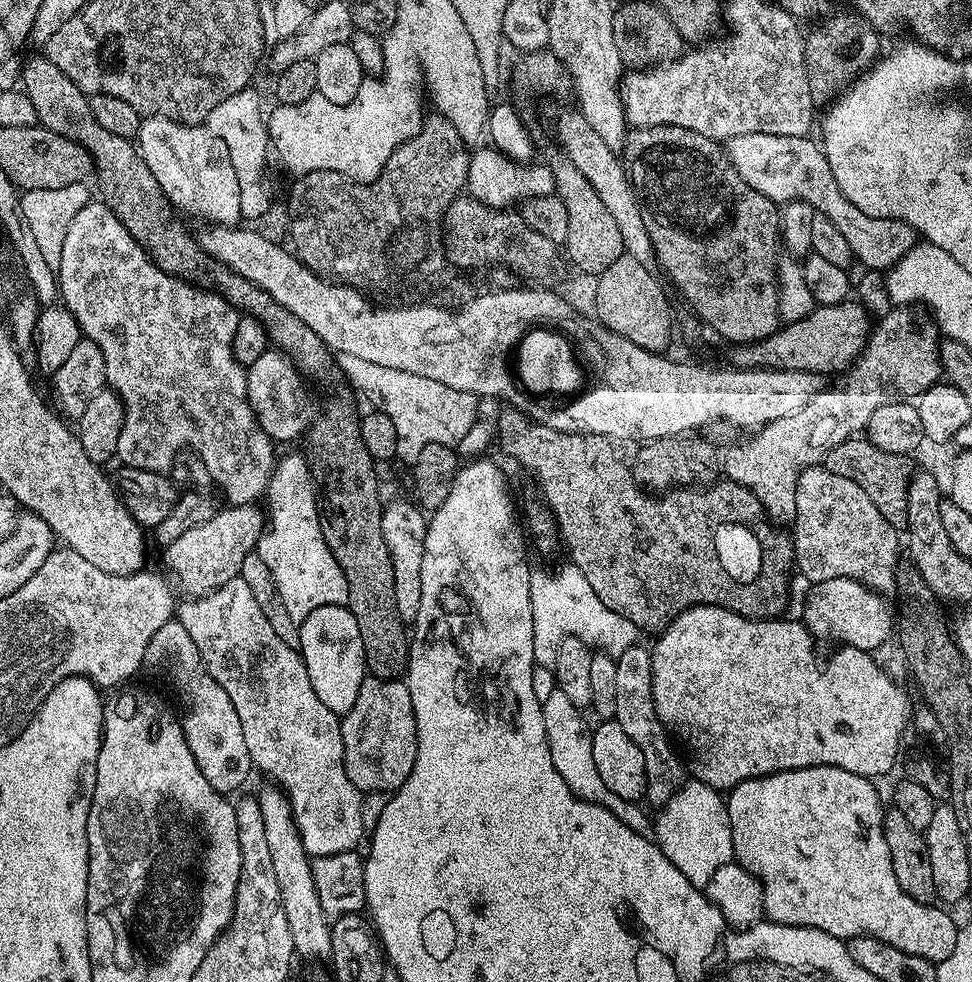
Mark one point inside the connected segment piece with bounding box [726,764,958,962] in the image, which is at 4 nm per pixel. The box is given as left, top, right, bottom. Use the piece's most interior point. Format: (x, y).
(814, 837)

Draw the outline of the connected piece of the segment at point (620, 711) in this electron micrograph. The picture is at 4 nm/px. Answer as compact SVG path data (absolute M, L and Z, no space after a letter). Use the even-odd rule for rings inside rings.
M647 647L628 648L615 657L618 675L614 681L615 720L626 734L642 750L646 762L646 800L653 806L664 804L674 795L686 779L686 764L680 761L678 753L672 749L673 741L663 722L654 710L654 686L652 685L652 653ZM672 743L672 744L671 744ZM685 772L685 773L684 773Z

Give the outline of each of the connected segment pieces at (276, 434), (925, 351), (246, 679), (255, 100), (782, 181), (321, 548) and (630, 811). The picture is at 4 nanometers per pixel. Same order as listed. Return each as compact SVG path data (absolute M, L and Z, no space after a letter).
M270 350L258 358L258 362L247 365L248 373L248 401L252 407L252 413L256 415L256 421L262 426L262 430L274 442L280 440L296 440L305 435L309 424L312 423L318 412L318 404L312 401L308 388L302 381L291 358L279 350Z
M896 306L881 315L875 321L874 327L868 333L868 340L864 344L864 351L856 357L851 368L847 369L843 377L844 384L837 388L821 387L808 398L806 406L794 414L781 420L775 420L764 425L763 428L751 433L752 440L744 440L736 444L728 453L722 456L722 472L727 479L734 481L738 486L746 486L758 502L762 502L764 513L777 526L788 526L796 519L796 483L800 472L806 466L816 466L834 446L842 442L859 437L870 422L870 414L878 406L889 403L890 397L895 394L900 398L916 398L941 379L940 345L936 340L938 329L931 319L919 316L917 309L912 306Z
M240 575L207 596L185 601L179 605L178 618L182 626L186 626L194 646L198 646L198 654L214 682L218 682L218 686L222 686L227 696L234 700L234 711L238 713L238 722L242 722L242 738L246 738L246 750L250 750L253 769L260 771L261 768L266 775L273 776L277 780L273 781L287 796L302 846L309 857L359 849L366 836L362 826L364 796L354 782L350 782L344 769L341 717L314 694L310 674L306 674L306 666L298 659L297 649L286 646L286 642L274 634L270 622L266 622L266 614L262 614L262 606L258 606L250 586L246 586Z
M255 87L243 88L238 94L226 98L222 106L214 106L206 121L209 132L223 142L230 154L230 163L234 165L234 174L238 174L238 206L245 221L256 222L259 216L268 212L272 196L268 193L268 184L264 181L264 167L270 160L270 141L265 113L260 113L260 96Z
M736 135L726 142L726 155L732 168L751 189L765 194L778 206L792 200L805 200L817 213L834 222L863 267L880 271L891 268L918 242L916 229L904 220L870 216L854 206L839 189L823 147L812 139L792 135Z
M281 455L277 459L276 466L272 469L272 477L268 479L267 500L266 527L260 541L256 543L255 551L270 569L270 574L274 577L274 586L278 586L278 595L282 597L290 618L294 618L294 622L299 625L310 614L310 610L318 610L318 606L347 605L346 574L342 574L342 566L338 566L334 554L330 554L330 546L326 546L326 538L322 534L318 489L312 479L307 455Z
M558 690L554 694L550 694L548 700L543 701L542 722L546 722L546 742L550 746L550 758L554 770L558 770L558 774L562 774L562 782L566 782L566 786L570 786L570 790L576 795L577 800L601 804L622 822L626 822L626 826L630 826L630 830L651 837L654 832L654 824L650 816L639 808L641 805L618 798L618 794L614 794L614 790L610 790L610 786L606 786L606 782L602 782L602 774L598 774L598 766L594 766L592 734L590 724L584 721L584 715L585 713L581 709L574 706L574 702L570 702L570 698L566 698Z

